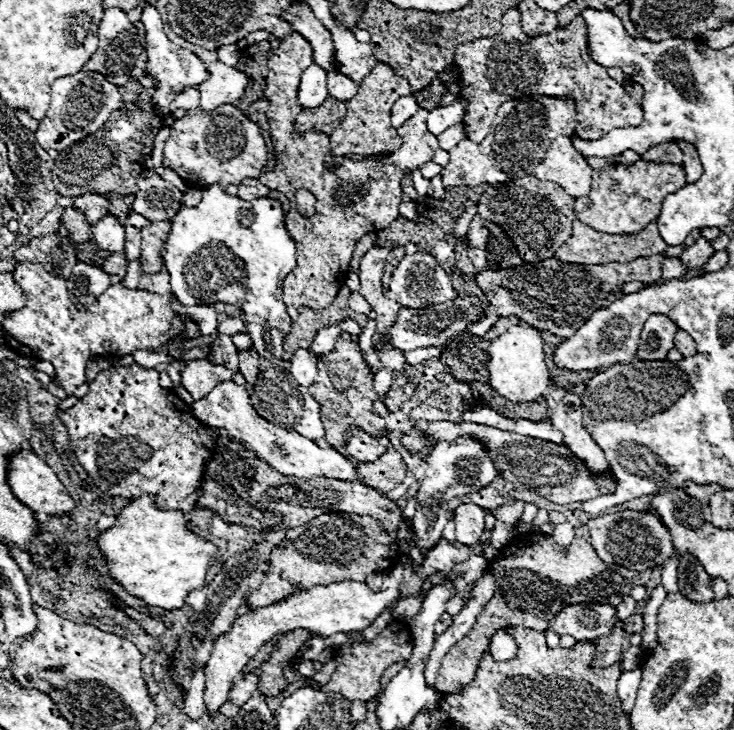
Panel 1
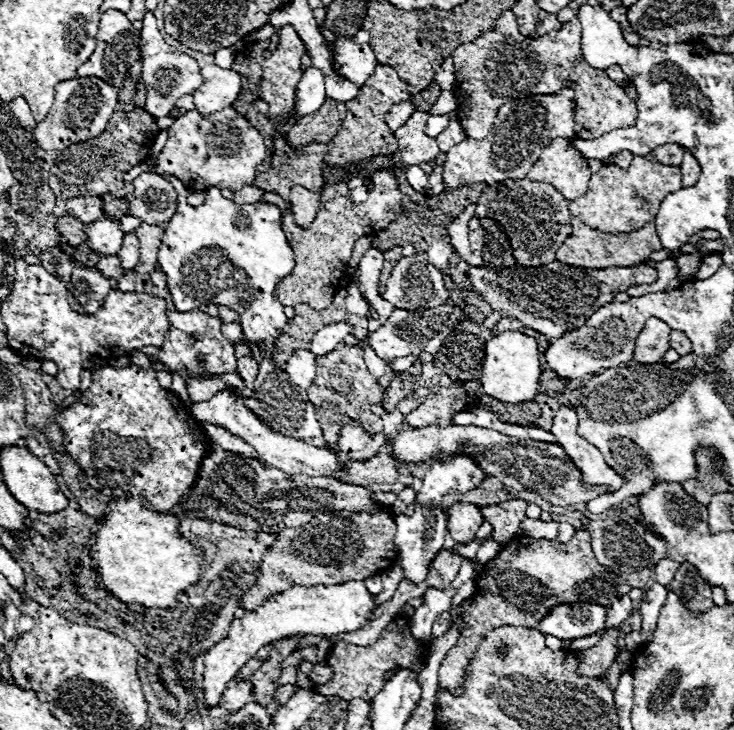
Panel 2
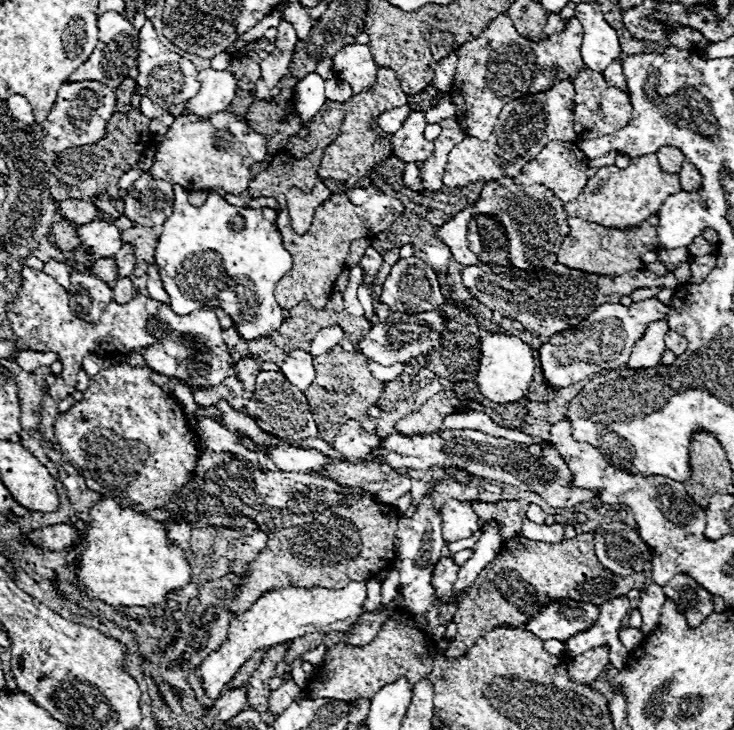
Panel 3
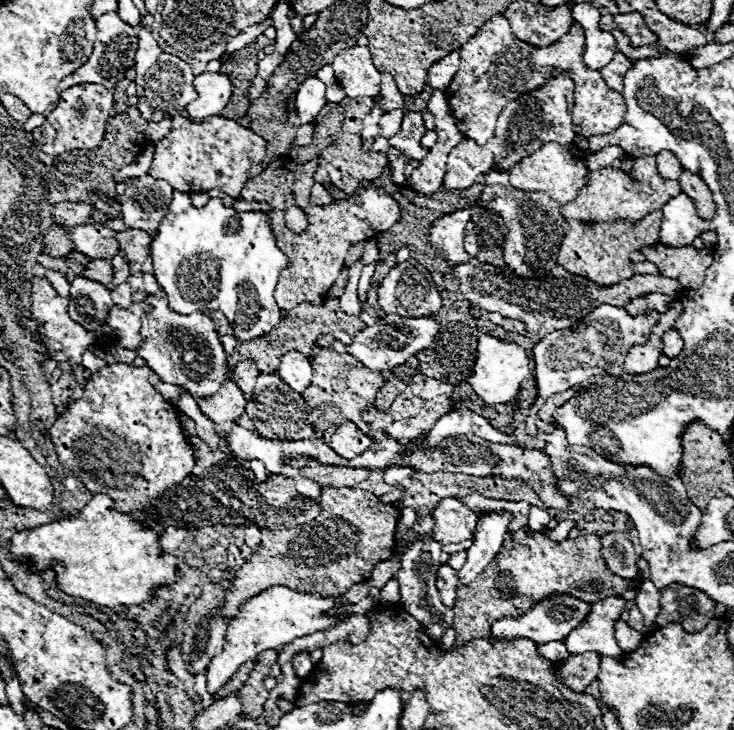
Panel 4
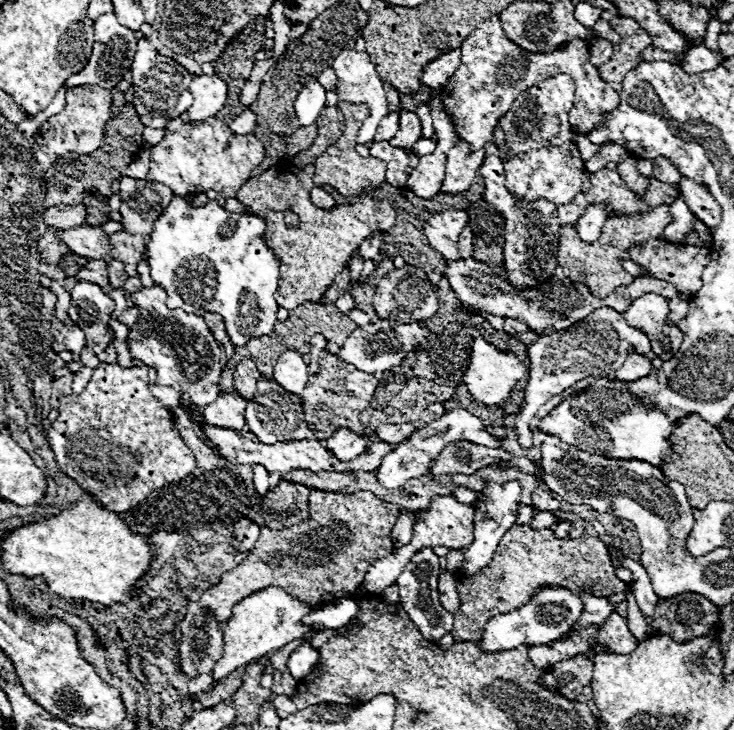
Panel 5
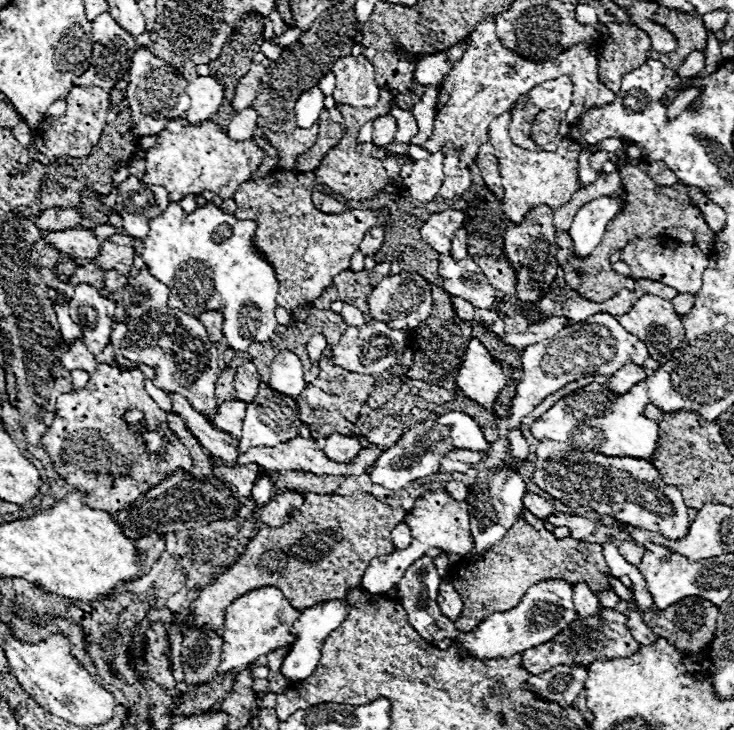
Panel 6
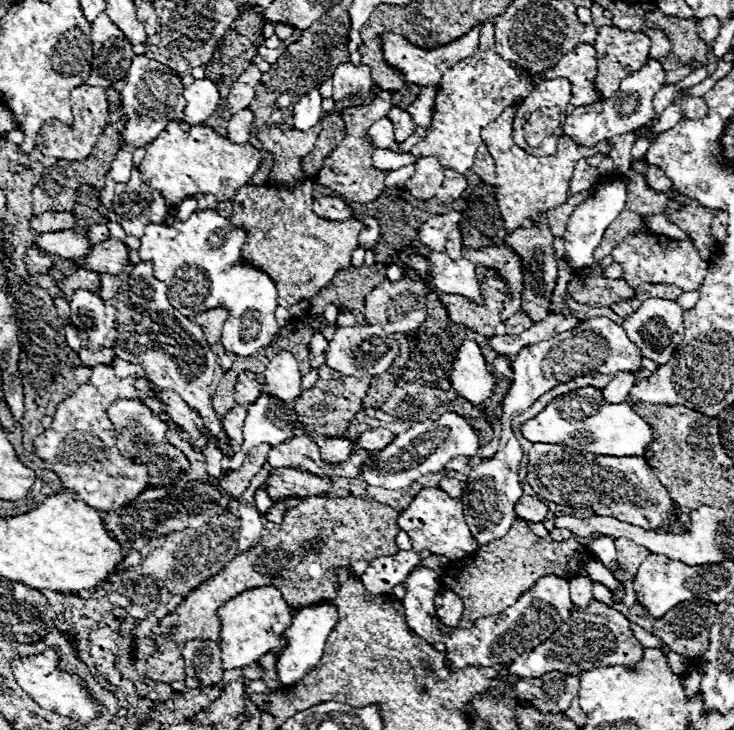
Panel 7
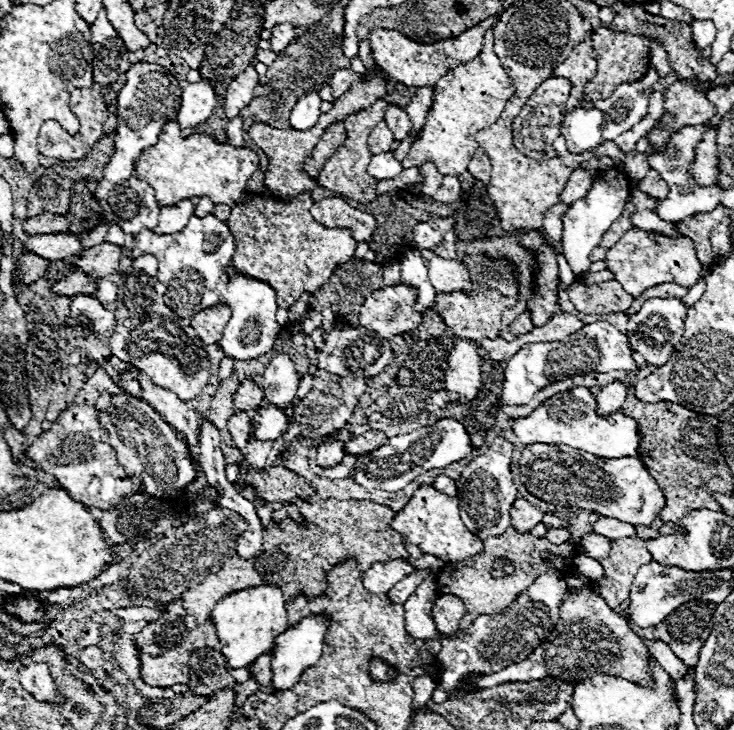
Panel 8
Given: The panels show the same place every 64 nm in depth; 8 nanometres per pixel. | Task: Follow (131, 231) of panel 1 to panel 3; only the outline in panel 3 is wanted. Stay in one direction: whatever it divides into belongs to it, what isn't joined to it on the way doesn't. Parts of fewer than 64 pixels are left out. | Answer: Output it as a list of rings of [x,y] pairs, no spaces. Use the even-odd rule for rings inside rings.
[[[126,244],[120,248],[120,252],[116,252],[116,266],[118,266],[118,278],[124,278],[124,276],[130,276],[132,270],[134,270],[134,264],[136,264],[136,256],[132,252],[132,244]]]

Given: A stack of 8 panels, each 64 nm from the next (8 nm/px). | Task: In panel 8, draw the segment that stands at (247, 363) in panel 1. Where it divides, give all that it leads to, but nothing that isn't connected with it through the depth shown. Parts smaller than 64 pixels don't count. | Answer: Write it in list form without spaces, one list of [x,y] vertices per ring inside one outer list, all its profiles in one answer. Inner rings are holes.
[[[246,378],[234,394],[234,408],[248,412],[248,410],[254,410],[262,400],[264,400],[262,388],[258,388],[254,380]]]

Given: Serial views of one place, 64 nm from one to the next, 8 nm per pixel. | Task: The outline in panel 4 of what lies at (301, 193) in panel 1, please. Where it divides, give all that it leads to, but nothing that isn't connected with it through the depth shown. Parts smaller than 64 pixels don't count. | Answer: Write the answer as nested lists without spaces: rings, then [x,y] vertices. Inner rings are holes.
[[[314,184],[312,186],[312,194],[310,194],[310,204],[316,204],[316,206],[324,206],[324,204],[330,204],[332,202],[332,196],[328,194],[328,190],[322,186],[322,184]],[[288,195],[286,197],[285,207],[286,226],[293,232],[300,234],[306,230],[308,225],[303,225],[303,221],[299,221],[299,217],[303,216],[303,211],[295,204],[294,197]]]

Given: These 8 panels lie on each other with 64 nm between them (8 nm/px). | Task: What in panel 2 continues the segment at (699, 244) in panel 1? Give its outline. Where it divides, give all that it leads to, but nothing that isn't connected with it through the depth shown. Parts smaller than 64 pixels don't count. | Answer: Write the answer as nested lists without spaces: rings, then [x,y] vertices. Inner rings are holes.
[[[694,252],[694,254],[680,254],[678,262],[678,278],[680,280],[692,280],[692,276],[696,274],[696,268],[700,266],[704,254]]]

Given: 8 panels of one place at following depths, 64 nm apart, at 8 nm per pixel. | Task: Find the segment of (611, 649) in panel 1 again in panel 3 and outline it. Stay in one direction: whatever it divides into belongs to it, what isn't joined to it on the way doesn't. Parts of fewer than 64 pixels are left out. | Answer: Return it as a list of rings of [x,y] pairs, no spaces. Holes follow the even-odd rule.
[[[598,646],[592,650],[586,650],[580,656],[574,656],[568,674],[572,680],[580,682],[580,684],[592,684],[602,672],[604,668],[610,664],[608,658],[608,646]]]

